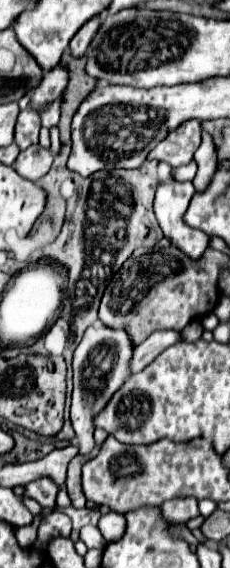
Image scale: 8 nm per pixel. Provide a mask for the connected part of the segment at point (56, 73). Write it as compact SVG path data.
M58 63L50 71L46 71L46 75L42 77L42 83L34 89L34 95L32 95L34 107L42 109L46 103L50 103L58 95L62 95L62 91L68 85L68 77L70 77L70 73L62 63Z

